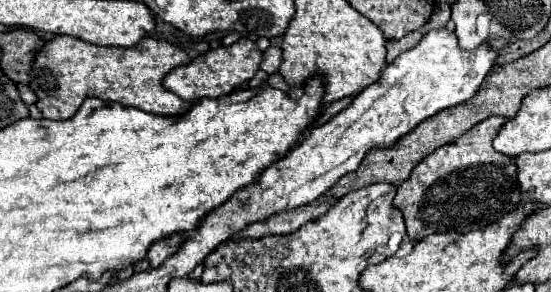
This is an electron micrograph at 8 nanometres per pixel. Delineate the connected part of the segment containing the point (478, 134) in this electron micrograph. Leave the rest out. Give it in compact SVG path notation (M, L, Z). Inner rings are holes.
M490 116L486 122L476 124L472 130L468 130L464 136L460 136L456 142L450 146L442 146L436 152L432 152L428 158L424 158L410 178L402 182L402 186L396 192L394 206L402 210L406 228L410 238L424 238L430 234L442 234L442 232L472 232L480 230L498 218L510 214L514 206L520 202L520 186L518 186L518 168L514 166L514 158L500 154L492 148L492 140L500 132L502 124L508 118L502 116Z

